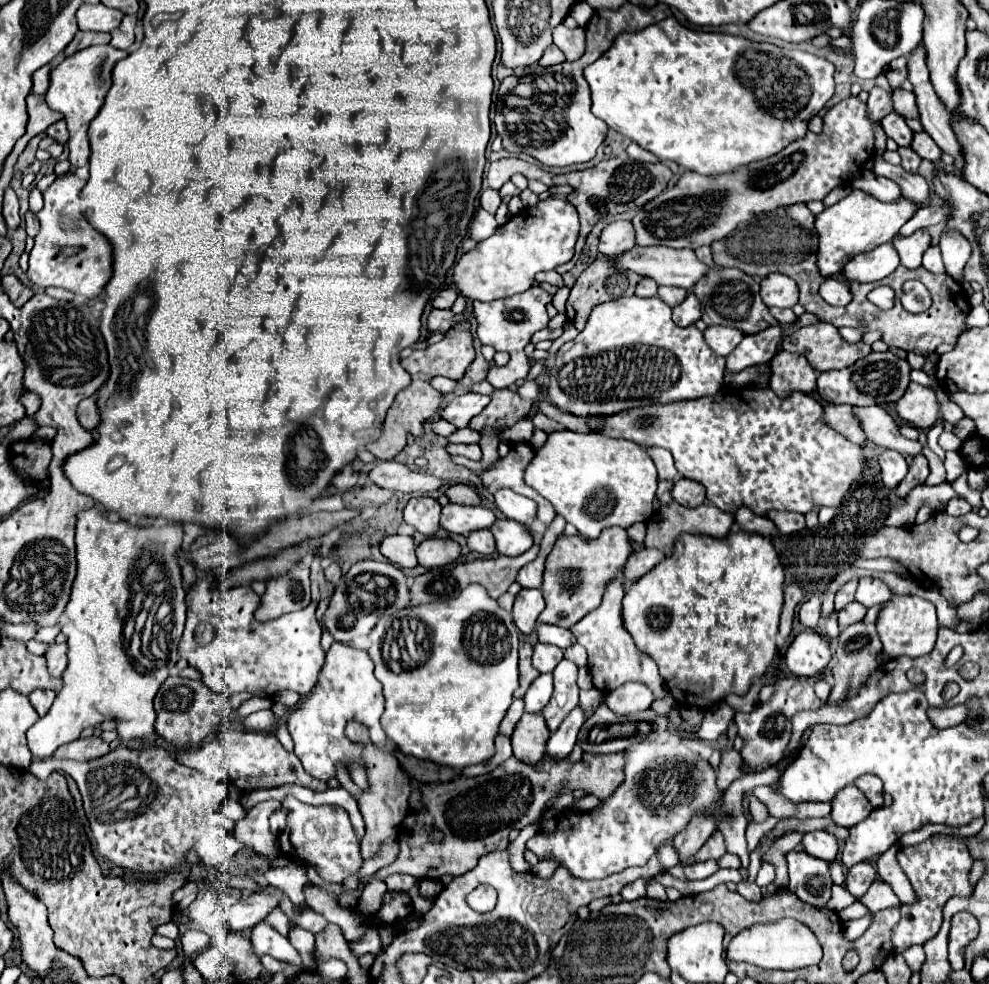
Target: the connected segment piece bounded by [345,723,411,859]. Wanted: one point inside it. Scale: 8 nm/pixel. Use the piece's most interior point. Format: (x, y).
(384, 805)

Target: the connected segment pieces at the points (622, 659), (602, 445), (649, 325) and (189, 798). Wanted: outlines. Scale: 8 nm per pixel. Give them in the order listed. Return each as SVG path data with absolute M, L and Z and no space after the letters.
M621 577L611 579L605 587L603 603L597 609L593 609L589 615L585 615L585 619L581 619L577 625L573 625L571 631L577 637L577 643L587 649L587 655L589 655L589 665L587 667L593 675L593 685L599 691L603 691L603 689L613 691L621 683L639 681L639 683L645 683L655 693L655 697L659 699L659 697L665 695L665 681L661 679L661 675L657 671L657 663L649 655L637 651L637 645L633 643L633 637L623 627L623 619L621 619L623 595L625 595L623 579Z
M555 431L547 437L545 445L535 451L533 461L525 469L525 483L533 487L543 499L547 499L555 513L565 517L567 523L575 525L581 537L597 539L603 529L619 525L623 529L647 521L653 515L653 501L657 491L657 469L647 451L627 439L611 439L601 433L573 433L573 431Z
M633 295L619 297L615 301L607 301L595 307L589 315L585 329L559 349L555 365L549 369L549 397L551 403L559 409L565 409L577 417L591 417L591 427L599 431L603 427L603 417L593 415L615 415L633 407L647 407L655 403L673 403L715 395L721 389L723 373L725 357L715 355L707 347L703 333L695 325L675 325L671 321L671 307L663 303L659 297L641 299Z
M125 745L109 751L103 757L97 757L93 761L71 761L71 759L35 759L29 765L29 771L37 779L47 779L49 773L53 773L53 767L61 773L67 773L75 779L81 797L85 815L91 823L97 851L113 861L119 867L141 871L141 873L157 873L157 871L171 871L175 865L183 865L181 859L185 859L185 853L201 839L207 823L205 817L211 813L213 807L221 809L227 801L227 785L225 783L213 783L203 773L179 765L173 755L163 747L147 747L147 749L129 749Z

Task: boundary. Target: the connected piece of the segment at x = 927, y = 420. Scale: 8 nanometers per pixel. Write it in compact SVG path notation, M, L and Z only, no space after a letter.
M909 383L905 395L895 403L895 411L903 423L917 429L929 429L937 421L935 391L919 383Z

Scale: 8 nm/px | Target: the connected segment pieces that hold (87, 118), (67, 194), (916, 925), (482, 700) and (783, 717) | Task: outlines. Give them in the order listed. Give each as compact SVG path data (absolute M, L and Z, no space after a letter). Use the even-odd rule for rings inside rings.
M93 45L89 49L77 51L71 57L65 57L53 71L51 71L51 85L47 89L47 105L59 113L63 113L65 121L67 121L67 129L71 133L69 137L69 161L73 167L83 167L89 163L89 155L91 155L91 147L89 147L89 137L87 137L87 129L89 123L95 119L95 115L99 113L103 99L111 87L111 69L113 65L127 57L127 51L115 49L113 45Z
M69 171L61 177L57 177L47 191L43 193L45 197L45 207L37 213L37 219L41 223L41 231L35 237L35 247L29 253L29 269L27 275L29 279L39 285L39 287L63 287L69 289L77 295L83 295L87 299L97 297L103 293L105 285L111 279L111 243L105 239L90 225L89 227L79 227L73 219L73 213L78 211L74 209L79 201L81 189L85 181L77 177L77 173ZM65 247L77 247L79 253L75 255L63 255Z
M931 837L919 845L899 849L897 861L917 895L915 903L901 905L901 919L899 919L897 927L893 927L893 935L891 935L895 953L903 953L911 945L923 945L929 939L933 939L933 935L937 935L937 931L941 929L941 923L943 923L943 907L951 897L955 897L955 895L969 897L973 893L973 889L967 881L973 859L967 851L967 845L961 839Z
M469 585L461 595L449 601L413 607L411 617L419 617L431 637L431 653L425 665L413 671L393 673L381 659L381 643L373 639L373 645L369 647L369 657L375 663L375 677L383 683L387 701L385 713L381 717L385 735L397 745L403 755L415 755L417 759L433 761L453 769L463 769L491 759L495 755L493 741L499 733L499 723L503 721L513 701L513 691L519 687L519 631L511 619L511 613L503 611L481 585Z
M785 677L775 683L775 693L769 701L759 703L751 713L737 713L735 723L739 727L739 737L745 741L741 757L745 759L747 773L759 773L765 767L775 765L783 755L791 739L791 717L797 711L819 707L819 699L813 691L813 679Z

